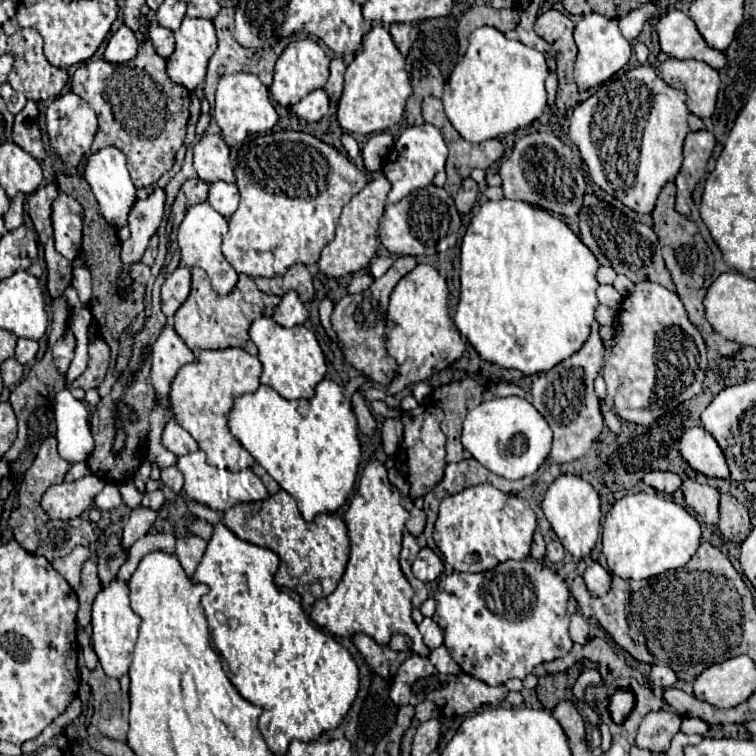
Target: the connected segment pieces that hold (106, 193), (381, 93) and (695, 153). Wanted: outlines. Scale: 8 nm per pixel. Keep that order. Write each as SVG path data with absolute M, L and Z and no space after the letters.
M105 147L105 149L99 149L95 153L89 153L85 157L83 177L91 185L91 191L97 197L101 213L105 215L105 219L115 227L125 227L127 225L127 213L129 213L133 201L137 199L135 185L131 183L129 171L125 167L125 155L117 147Z
M375 25L363 41L363 51L357 53L347 67L345 87L337 109L337 121L349 133L371 135L385 131L403 117L409 95L411 83L405 71L405 59L397 51L389 31L381 25Z
M705 129L687 133L687 137L685 137L683 167L675 179L675 185L677 185L675 209L681 215L689 215L693 187L699 183L701 175L705 173L705 165L713 153L713 147L715 147L715 137Z

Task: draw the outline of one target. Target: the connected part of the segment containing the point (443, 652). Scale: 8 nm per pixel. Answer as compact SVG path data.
M443 645L431 651L429 661L437 667L439 673L453 673L453 675L461 675L461 673L463 673L463 669L451 659L451 655L447 653L447 649L445 649Z

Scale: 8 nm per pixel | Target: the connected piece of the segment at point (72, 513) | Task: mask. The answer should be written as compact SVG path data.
M85 475L73 483L51 485L41 499L41 507L51 519L75 519L91 509L91 503L103 485L105 483L95 475Z

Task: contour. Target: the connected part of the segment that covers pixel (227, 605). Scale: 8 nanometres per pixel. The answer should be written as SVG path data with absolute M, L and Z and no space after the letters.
M189 503L189 511L213 523L213 537L209 539L207 551L193 573L197 583L207 583L211 587L211 591L201 599L201 605L205 613L221 611L227 619L233 619L233 623L221 623L215 615L207 615L211 639L227 663L227 677L233 687L241 691L245 701L263 709L263 715L259 717L259 731L267 747L275 755L285 755L293 739L313 741L323 731L335 729L347 715L359 689L357 665L349 651L341 647L331 635L319 631L305 617L301 609L301 597L295 591L281 589L273 583L273 575L279 567L277 553L239 539L229 527L221 523L221 515L217 511L211 511L201 503Z

